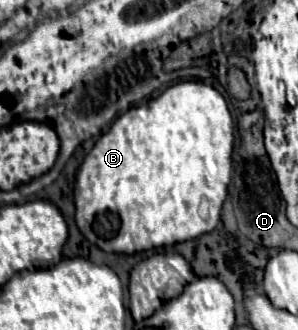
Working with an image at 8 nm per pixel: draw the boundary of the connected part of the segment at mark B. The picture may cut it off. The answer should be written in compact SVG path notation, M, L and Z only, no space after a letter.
M199 80L177 82L157 98L119 116L85 156L75 182L77 226L91 244L115 254L135 254L199 238L221 220L231 180L231 154L233 118L225 98Z

